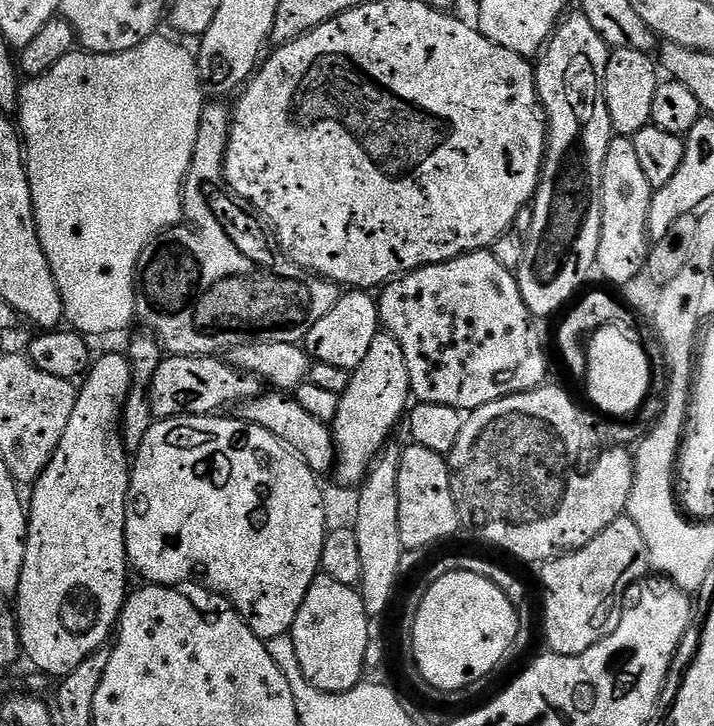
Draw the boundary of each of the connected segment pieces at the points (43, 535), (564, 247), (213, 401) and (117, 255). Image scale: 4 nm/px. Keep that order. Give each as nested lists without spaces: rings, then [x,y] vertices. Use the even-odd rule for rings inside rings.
[[[123,351],[97,355],[86,373],[86,379],[79,385],[76,405],[61,444],[30,488],[32,504],[30,500],[26,508],[26,566],[22,566],[22,582],[14,597],[14,607],[23,655],[26,660],[28,656],[37,673],[44,673],[49,678],[69,676],[74,666],[82,666],[88,655],[109,643],[124,601],[130,595],[130,565],[124,533],[130,456],[124,451],[122,413],[133,387],[132,363]]]
[[[583,14],[572,15],[565,15],[557,24],[551,40],[534,64],[536,92],[540,96],[544,115],[548,117],[548,138],[540,184],[530,205],[532,221],[526,254],[522,254],[522,266],[516,269],[515,274],[528,311],[536,318],[552,316],[560,307],[563,309],[581,291],[579,288],[596,268],[598,242],[602,234],[602,170],[606,150],[610,150],[614,135],[610,110],[604,97],[604,71],[610,51],[608,43],[601,38],[598,30],[594,30],[594,26],[590,26]]]
[[[219,355],[210,356],[168,356],[161,359],[154,370],[152,381],[148,384],[148,401],[152,407],[152,415],[156,420],[169,420],[179,416],[211,416],[221,410],[228,410],[231,404],[243,405],[245,400],[253,400],[261,395],[262,381],[254,374],[233,368],[227,359]]]
[[[157,34],[118,54],[94,54],[83,50],[74,50],[66,54],[50,70],[41,76],[25,79],[20,86],[20,106],[18,109],[18,131],[24,145],[28,181],[32,191],[32,205],[36,215],[36,229],[42,242],[42,250],[50,262],[50,270],[56,279],[56,285],[62,298],[64,320],[75,331],[85,337],[108,336],[111,332],[120,332],[128,323],[136,320],[136,267],[142,250],[151,240],[162,232],[175,228],[181,223],[184,211],[182,193],[184,179],[194,154],[194,138],[198,138],[198,122],[206,103],[205,85],[200,79],[200,66],[195,55],[192,56],[180,44],[167,40],[163,34]]]

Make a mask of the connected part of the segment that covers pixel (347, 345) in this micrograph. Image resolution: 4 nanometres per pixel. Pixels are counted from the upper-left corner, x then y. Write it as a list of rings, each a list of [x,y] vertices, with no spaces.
[[[348,290],[341,295],[334,310],[326,314],[326,318],[321,318],[314,322],[314,326],[310,326],[303,338],[302,347],[317,364],[354,370],[362,366],[366,353],[370,351],[370,342],[374,342],[381,330],[377,297],[364,290]]]

